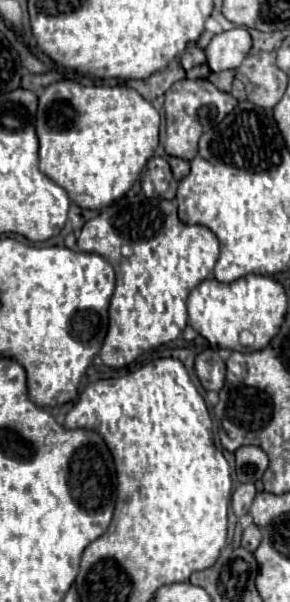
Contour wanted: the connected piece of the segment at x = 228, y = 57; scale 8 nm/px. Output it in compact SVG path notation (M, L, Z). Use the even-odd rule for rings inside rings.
M234 28L216 34L204 48L204 54L210 70L222 72L222 70L236 70L250 52L250 48L252 48L252 38L248 30Z

